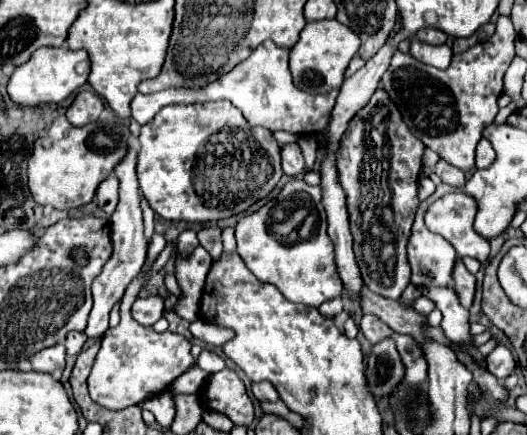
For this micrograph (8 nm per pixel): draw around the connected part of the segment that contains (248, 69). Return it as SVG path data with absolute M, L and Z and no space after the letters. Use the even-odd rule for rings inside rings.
M273 41L261 43L243 63L239 63L233 71L219 77L219 81L205 85L203 89L165 89L151 95L137 95L131 101L133 119L139 125L145 125L153 119L153 115L167 105L189 105L189 103L205 103L205 101L231 101L251 125L261 125L271 131L283 129L295 135L309 135L319 133L329 125L329 115L337 99L337 89L325 93L325 95L309 95L301 89L297 89L291 81L289 71L289 51L277 47Z

